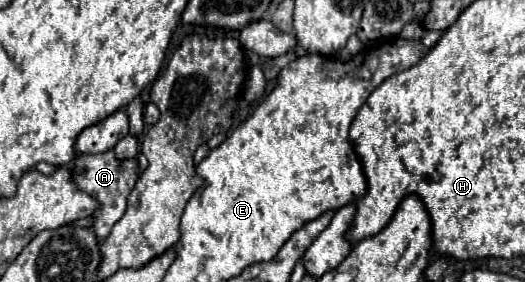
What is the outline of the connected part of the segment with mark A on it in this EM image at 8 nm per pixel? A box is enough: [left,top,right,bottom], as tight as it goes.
[71,148,139,240]

